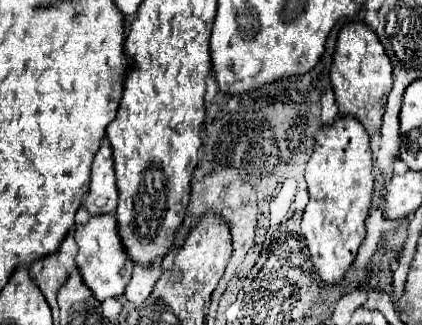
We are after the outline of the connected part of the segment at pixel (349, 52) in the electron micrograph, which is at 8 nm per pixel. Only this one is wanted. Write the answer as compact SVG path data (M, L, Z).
M348 22L342 26L336 42L330 80L340 114L350 114L360 120L366 132L372 136L382 126L386 98L392 90L392 64L378 36L366 22Z

